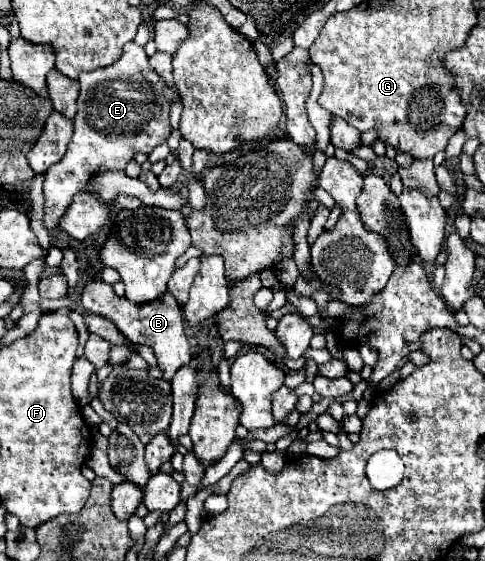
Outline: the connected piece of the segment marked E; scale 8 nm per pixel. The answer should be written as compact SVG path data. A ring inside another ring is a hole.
M135 43L125 45L123 55L113 65L81 73L79 83L81 93L77 99L75 133L69 141L69 149L65 157L45 173L43 225L51 235L51 245L61 241L63 233L59 223L65 207L69 207L73 195L85 191L93 173L125 169L135 153L151 153L153 147L163 143L171 133L169 103L173 101L173 93L149 67L143 47ZM117 81L131 81L135 87L115 87Z

